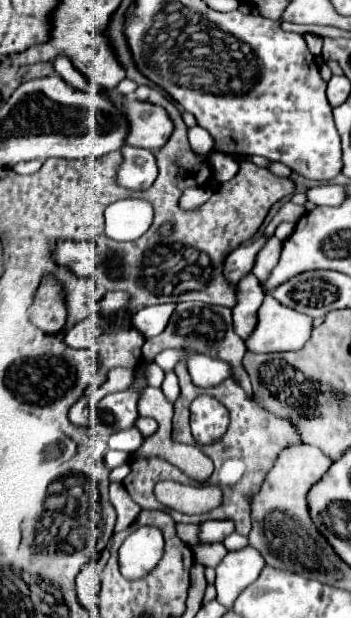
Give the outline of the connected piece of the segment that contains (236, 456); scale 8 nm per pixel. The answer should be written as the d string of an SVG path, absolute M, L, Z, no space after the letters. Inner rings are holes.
M226 378L222 384L214 388L198 388L192 384L192 398L200 394L210 394L218 402L222 402L228 412L230 412L230 424L226 434L216 440L214 444L204 446L204 450L210 450L210 460L214 462L214 472L208 478L208 484L222 486L224 492L224 502L218 506L218 510L206 512L202 516L184 516L180 512L168 510L168 514L176 522L192 522L192 524L202 524L206 520L234 520L236 522L236 532L242 536L248 536L252 522L250 522L250 504L252 498L258 494L268 470L274 466L278 454L286 446L296 446L302 444L298 430L294 430L294 424L290 424L286 418L280 418L268 410L262 410L262 406L254 400L252 394L246 394L232 378Z

